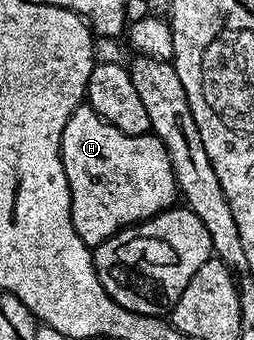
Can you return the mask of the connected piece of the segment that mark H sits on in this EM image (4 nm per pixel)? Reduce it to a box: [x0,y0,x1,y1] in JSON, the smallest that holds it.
[61,103,177,247]

